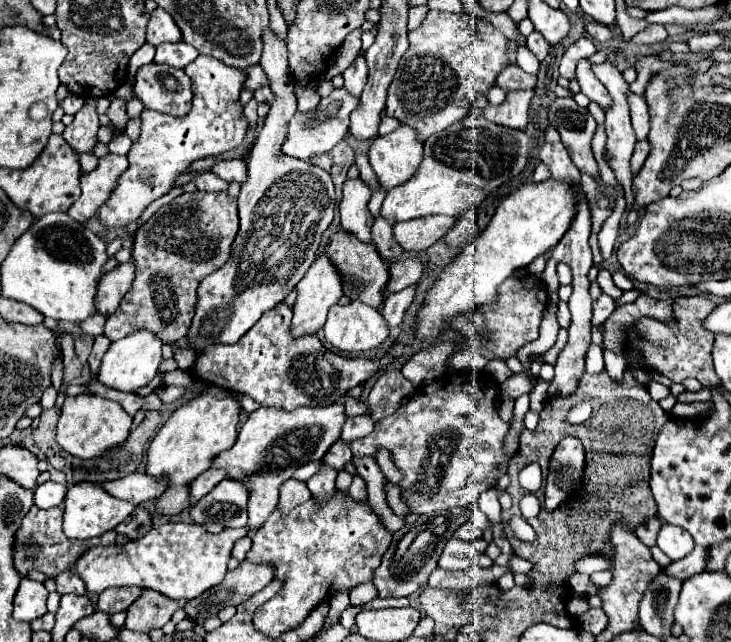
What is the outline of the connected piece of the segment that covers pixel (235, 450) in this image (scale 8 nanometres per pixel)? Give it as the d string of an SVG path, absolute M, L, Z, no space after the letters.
M340 403L328 407L298 407L294 411L280 411L274 407L260 407L242 425L232 449L222 451L212 459L210 469L228 471L228 479L236 479L248 487L248 529L256 531L278 505L280 485L294 475L306 461L320 461L328 447L340 437L346 421Z

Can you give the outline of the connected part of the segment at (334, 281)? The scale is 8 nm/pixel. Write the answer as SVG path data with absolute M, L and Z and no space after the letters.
M324 253L310 265L310 269L306 271L306 275L296 285L296 291L298 291L298 297L296 297L296 303L292 307L294 317L292 317L292 325L290 325L292 337L298 339L298 337L304 337L304 335L316 335L322 329L324 321L326 321L328 309L332 305L336 305L338 299L342 297L340 277L338 277L336 269L332 267L332 263L328 261L328 257Z

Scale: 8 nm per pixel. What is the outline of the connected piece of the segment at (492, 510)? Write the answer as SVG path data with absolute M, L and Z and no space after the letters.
M488 489L488 491L480 493L478 507L480 507L480 511L482 511L482 513L484 513L492 523L494 523L494 527L498 527L502 507L500 507L500 503L498 503L498 495L496 495L494 489Z

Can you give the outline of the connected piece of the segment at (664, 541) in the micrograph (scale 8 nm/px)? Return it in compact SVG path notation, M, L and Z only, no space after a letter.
M664 523L662 529L660 529L660 533L658 533L658 547L660 547L672 561L678 561L678 559L686 557L686 555L694 549L694 539L692 539L692 535L688 535L688 531L684 531L682 527Z

